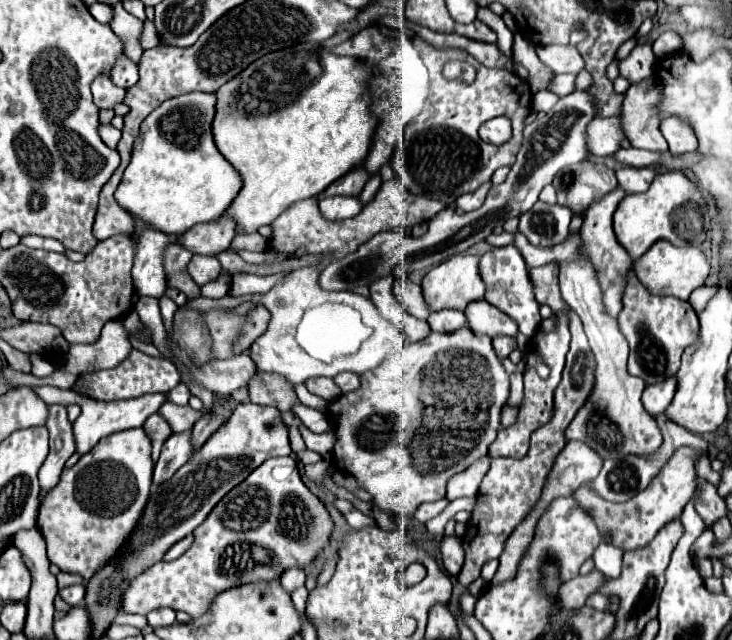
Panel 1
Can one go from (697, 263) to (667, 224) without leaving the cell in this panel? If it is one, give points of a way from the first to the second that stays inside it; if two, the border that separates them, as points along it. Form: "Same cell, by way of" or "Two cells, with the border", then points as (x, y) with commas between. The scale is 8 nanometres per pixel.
Two cells, with the border (634, 261), (641, 258), (657, 240), (668, 240), (675, 246), (695, 245), (696, 247), (703, 248)

